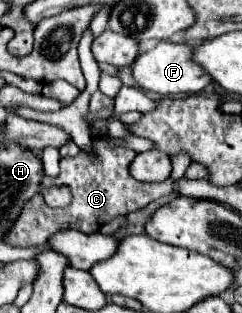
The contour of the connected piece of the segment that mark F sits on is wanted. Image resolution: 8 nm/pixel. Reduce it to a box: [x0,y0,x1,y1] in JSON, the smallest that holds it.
[131,41,213,97]

